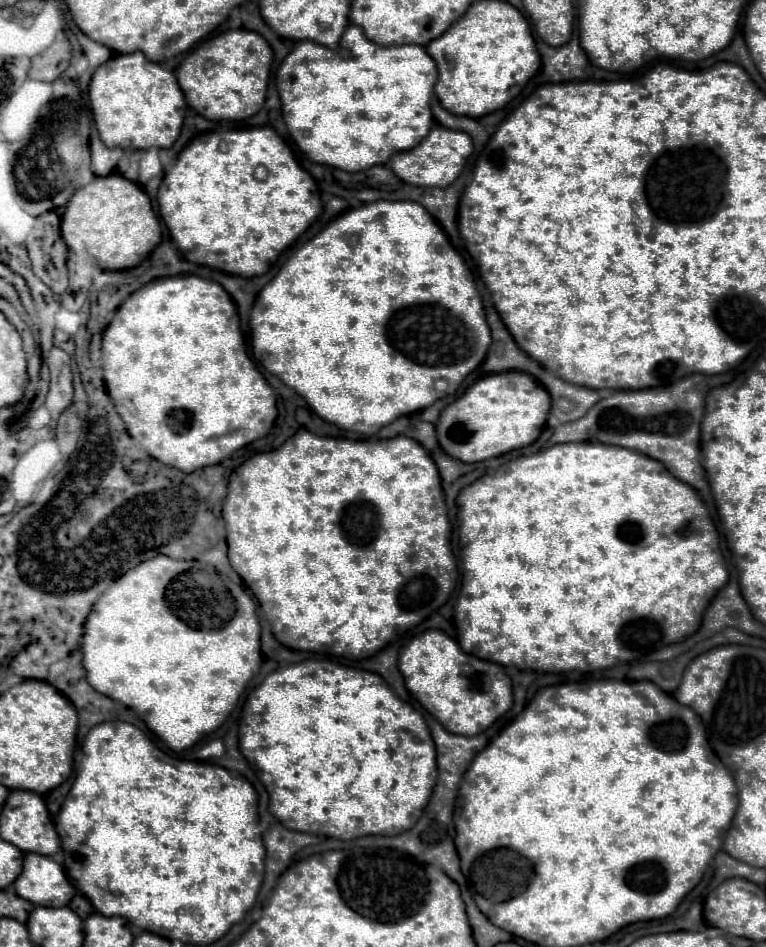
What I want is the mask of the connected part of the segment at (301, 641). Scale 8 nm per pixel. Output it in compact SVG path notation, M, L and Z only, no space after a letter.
M303 429L303 431L299 431L299 433L295 433L295 435L293 435L293 437L291 437L291 439L287 439L287 441L285 441L285 443L283 443L283 445L281 445L281 447L279 447L279 448L277 448L277 449L275 449L275 451L267 451L267 452L263 452L263 453L257 453L257 454L255 454L255 455L253 455L253 456L252 456L252 457L251 457L251 458L249 458L249 459L247 459L247 461L245 461L245 462L244 462L244 463L243 463L243 464L242 464L242 465L241 465L241 467L239 467L239 469L235 469L235 471L233 471L233 475L231 475L231 477L229 477L229 493L227 493L227 497L225 497L225 505L223 505L223 519L225 519L225 529L227 529L227 547L229 547L229 561L231 561L231 567L233 567L233 569L235 569L235 571L237 571L237 573L239 573L239 577L241 577L241 579L243 579L243 583L245 583L245 585L247 585L247 587L249 587L249 589L251 589L251 593L253 593L253 595L255 595L255 599L257 599L257 603L259 603L259 607L261 607L261 613L263 613L263 615L265 615L265 619L267 619L267 621L269 621L269 625L271 625L271 629L273 629L273 635L275 635L275 639L277 639L277 641L279 641L279 643L283 643L283 645L285 645L285 647L289 647L289 649L297 649L297 651L325 651L325 655L329 655L329 656L334 656L334 657L347 657L347 659L365 659L365 657L371 657L371 655L375 655L375 654L377 654L377 653L378 653L378 652L377 652L377 651L380 651L380 650L382 650L382 649L383 649L383 648L384 648L384 647L385 647L385 646L386 646L386 645L388 645L388 644L390 644L390 643L389 643L389 641L391 641L391 637L393 637L393 633L395 633L395 629L403 629L403 630L408 630L408 629L411 629L411 628L413 628L413 625L419 625L419 623L421 623L421 621L423 621L423 619L425 619L425 617L429 617L429 615L430 615L430 616L431 616L431 613L435 613L435 611L437 611L437 609L438 609L438 611L437 611L437 612L436 612L436 613L438 613L438 614L439 614L439 615L440 615L440 616L442 616L442 615L441 615L441 614L440 614L440 613L439 613L439 609L440 609L440 608L441 608L441 605L443 605L443 603L445 603L445 601L447 601L447 599L450 599L450 597L451 597L451 596L452 596L452 595L453 595L453 594L455 594L455 595L457 595L457 596L458 596L458 595L459 595L459 594L460 594L460 592L461 592L461 587L462 587L462 586L461 586L461 585L458 585L458 586L457 586L457 587L456 587L456 588L455 588L455 589L454 589L454 591L453 591L453 587L455 587L455 581L456 581L456 582L461 582L461 581L457 581L457 580L459 580L459 579L460 579L460 578L459 578L459 576L457 576L457 574L459 574L459 573L458 573L458 571L457 571L457 569L458 569L458 567L459 567L459 566L458 566L458 565L457 565L457 562L456 562L456 559L455 559L455 557L456 557L456 556L455 556L455 555L453 555L453 554L454 554L454 553L453 553L453 551L452 551L452 546L450 546L450 547L451 547L451 549L449 549L449 540L450 540L450 545L451 545L451 532L452 532L452 524L451 524L451 521L450 521L450 518L449 518L449 517L447 517L447 509L445 509L445 503L443 503L443 498L444 498L444 502L445 502L445 492L444 492L444 486L445 486L445 485L449 485L449 484L452 484L452 483L445 483L445 482L444 482L444 481L443 481L443 480L442 480L442 479L439 479L439 471L437 471L437 465L435 465L435 463L433 463L433 459L431 459L431 455L429 455L429 453L427 453L427 451L425 451L425 449L423 449L423 447L421 447L421 445L419 445L419 443L417 443L417 441L413 441L413 439L409 439L409 437L393 437L393 439L361 439L361 441L349 441L349 439L333 439L333 437L319 437L319 435L315 435L315 433L309 433L309 431L305 431L305 429Z

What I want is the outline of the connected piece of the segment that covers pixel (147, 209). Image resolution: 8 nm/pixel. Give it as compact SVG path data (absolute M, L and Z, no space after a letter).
M121 175L95 177L95 179L93 179L89 185L81 187L79 191L75 191L75 195L69 199L69 203L67 203L67 207L65 207L65 215L63 215L63 219L61 219L61 237L65 239L67 247L69 247L73 253L85 253L85 255L93 257L101 269L109 269L109 271L123 271L123 269L131 269L131 267L139 265L143 259L147 258L155 247L161 242L161 225L153 205L156 202L156 196L157 195L155 195L153 199L149 197L149 193L145 191L145 185L141 185L141 183L139 183L139 177L136 182L129 181L129 179L121 177Z

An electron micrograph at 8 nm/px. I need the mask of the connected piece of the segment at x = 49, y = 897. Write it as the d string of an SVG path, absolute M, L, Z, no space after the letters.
M35 853L25 855L23 873L15 879L13 889L21 899L45 907L65 907L75 895L63 867L51 857Z

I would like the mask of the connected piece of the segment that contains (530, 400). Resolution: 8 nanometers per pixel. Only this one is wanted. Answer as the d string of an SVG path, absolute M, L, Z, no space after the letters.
M521 371L495 373L473 383L459 399L449 403L435 427L441 449L463 463L477 463L513 449L531 445L549 415L551 397L545 387Z

